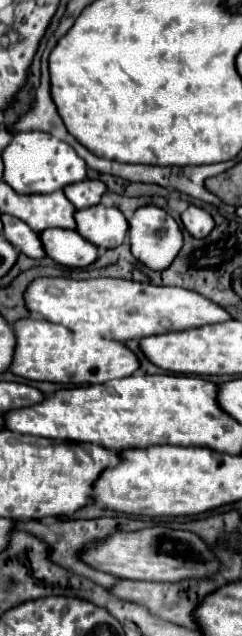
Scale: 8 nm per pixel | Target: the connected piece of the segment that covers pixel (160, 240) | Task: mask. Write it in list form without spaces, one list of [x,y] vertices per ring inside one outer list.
[[[146,205],[146,207],[140,207],[130,217],[130,251],[148,269],[160,271],[160,269],[166,269],[168,265],[172,265],[172,261],[176,259],[176,255],[182,249],[182,243],[184,243],[182,231],[180,231],[178,223],[164,209],[156,207],[156,205]]]

